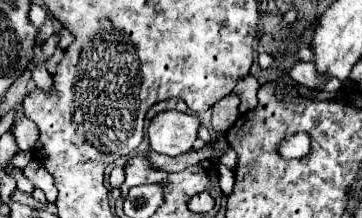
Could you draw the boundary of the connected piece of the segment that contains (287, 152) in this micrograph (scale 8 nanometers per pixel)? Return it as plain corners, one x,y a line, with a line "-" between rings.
305,132
287,136
281,144
279,144
279,154
285,156
285,160
293,160
293,158
303,158
309,152
309,136

